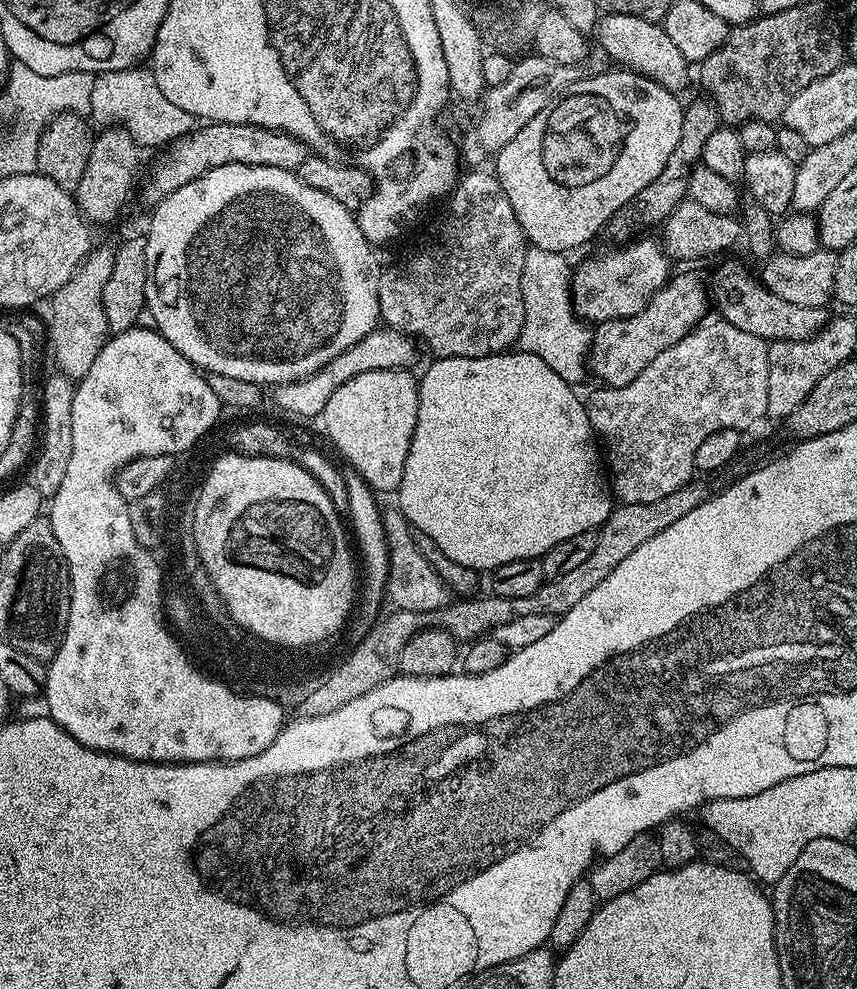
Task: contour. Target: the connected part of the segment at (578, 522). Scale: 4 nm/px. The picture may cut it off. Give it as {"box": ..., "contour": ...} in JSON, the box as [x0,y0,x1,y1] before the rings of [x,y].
{"box":[398,350,614,574],"contour":[[[509,350],[493,356],[482,358],[458,358],[442,356],[431,361],[433,364],[419,377],[420,405],[418,406],[418,422],[414,430],[414,438],[410,442],[410,454],[406,458],[406,466],[402,474],[402,482],[398,489],[398,507],[404,513],[408,523],[416,532],[426,534],[446,558],[458,562],[458,566],[475,568],[477,573],[488,574],[493,568],[506,566],[506,562],[518,562],[518,558],[531,560],[544,556],[558,542],[566,542],[566,538],[574,538],[574,534],[596,532],[601,524],[608,521],[614,507],[614,493],[602,463],[602,452],[596,449],[597,437],[592,431],[592,423],[583,399],[576,397],[577,389],[568,384],[538,354]]]}

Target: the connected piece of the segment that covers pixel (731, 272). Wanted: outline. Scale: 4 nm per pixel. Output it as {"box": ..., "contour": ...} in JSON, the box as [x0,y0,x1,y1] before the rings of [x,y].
{"box":[710,260,830,341],"contour":[[[736,260],[724,261],[714,272],[712,284],[710,280],[710,294],[716,309],[720,313],[719,317],[727,321],[728,324],[735,326],[738,330],[743,330],[746,334],[761,337],[766,341],[774,340],[804,340],[807,336],[813,336],[820,331],[830,319],[830,312],[827,307],[815,308],[814,306],[798,306],[794,302],[787,302],[778,295],[769,291],[767,287],[750,272],[742,263]]]}

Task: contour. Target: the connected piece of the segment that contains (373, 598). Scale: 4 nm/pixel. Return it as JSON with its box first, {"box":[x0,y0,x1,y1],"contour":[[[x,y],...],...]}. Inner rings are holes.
{"box":[338,462,388,634],"contour":[[[347,462],[341,463],[338,469],[342,482],[345,483],[346,494],[348,495],[346,516],[350,521],[350,532],[354,537],[355,547],[358,549],[359,563],[360,560],[364,563],[364,566],[362,565],[364,579],[368,582],[367,596],[363,602],[363,611],[357,615],[354,621],[354,627],[360,631],[360,634],[364,634],[376,623],[378,617],[381,615],[380,603],[383,605],[386,600],[386,589],[388,586],[388,547],[386,546],[386,534],[384,533],[384,517],[382,515],[381,505],[376,505],[376,499],[378,499],[377,493],[364,481],[362,474],[358,474],[358,470],[354,470],[354,466]]]}

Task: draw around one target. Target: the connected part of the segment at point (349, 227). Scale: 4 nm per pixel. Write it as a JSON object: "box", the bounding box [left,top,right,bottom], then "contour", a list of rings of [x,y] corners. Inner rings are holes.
{"box":[146,164,382,386],"contour":[[[227,164],[211,168],[206,174],[186,182],[174,194],[170,194],[161,204],[151,209],[152,221],[146,231],[146,312],[152,315],[151,323],[157,332],[161,332],[191,364],[211,374],[226,374],[226,378],[242,378],[261,386],[279,386],[295,380],[305,380],[322,366],[326,366],[342,350],[350,350],[358,338],[366,338],[380,320],[378,306],[378,286],[382,264],[376,261],[373,245],[362,234],[353,209],[342,206],[338,198],[314,190],[297,178],[295,171],[287,172],[274,166],[246,166],[245,164]]]}

